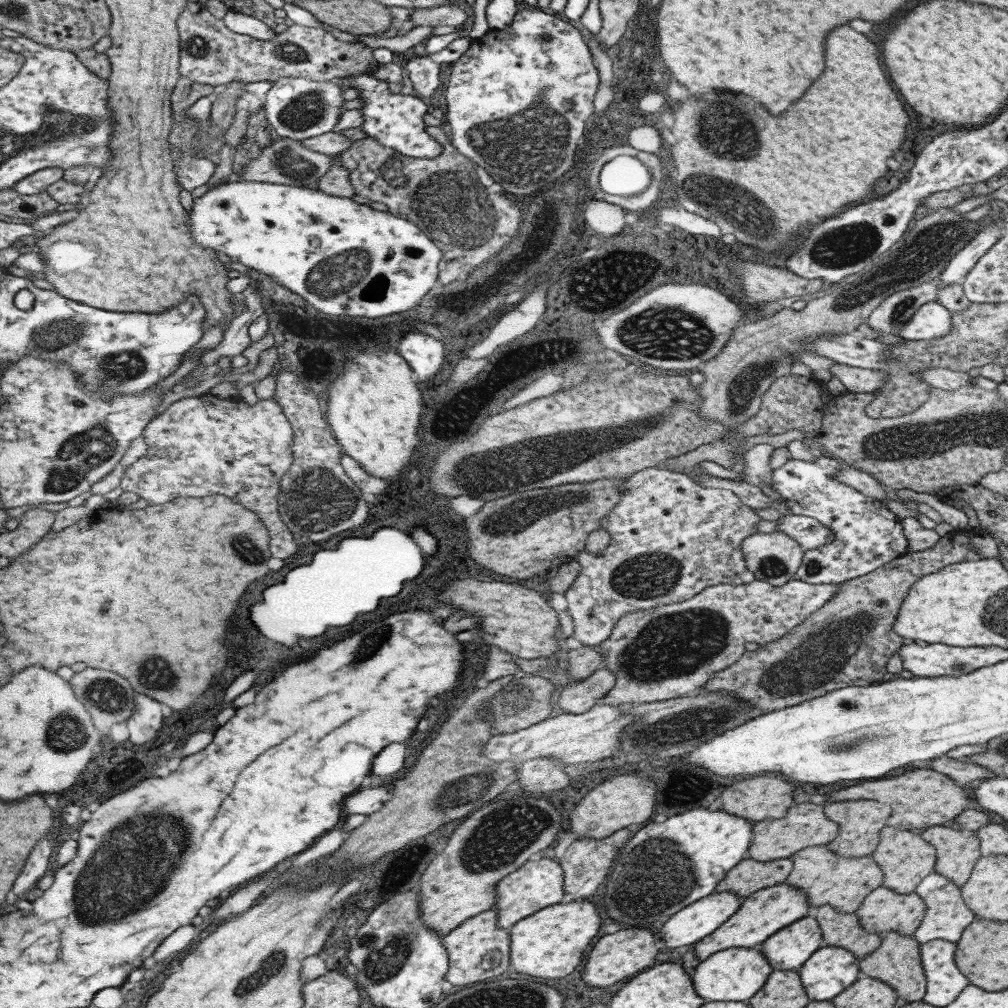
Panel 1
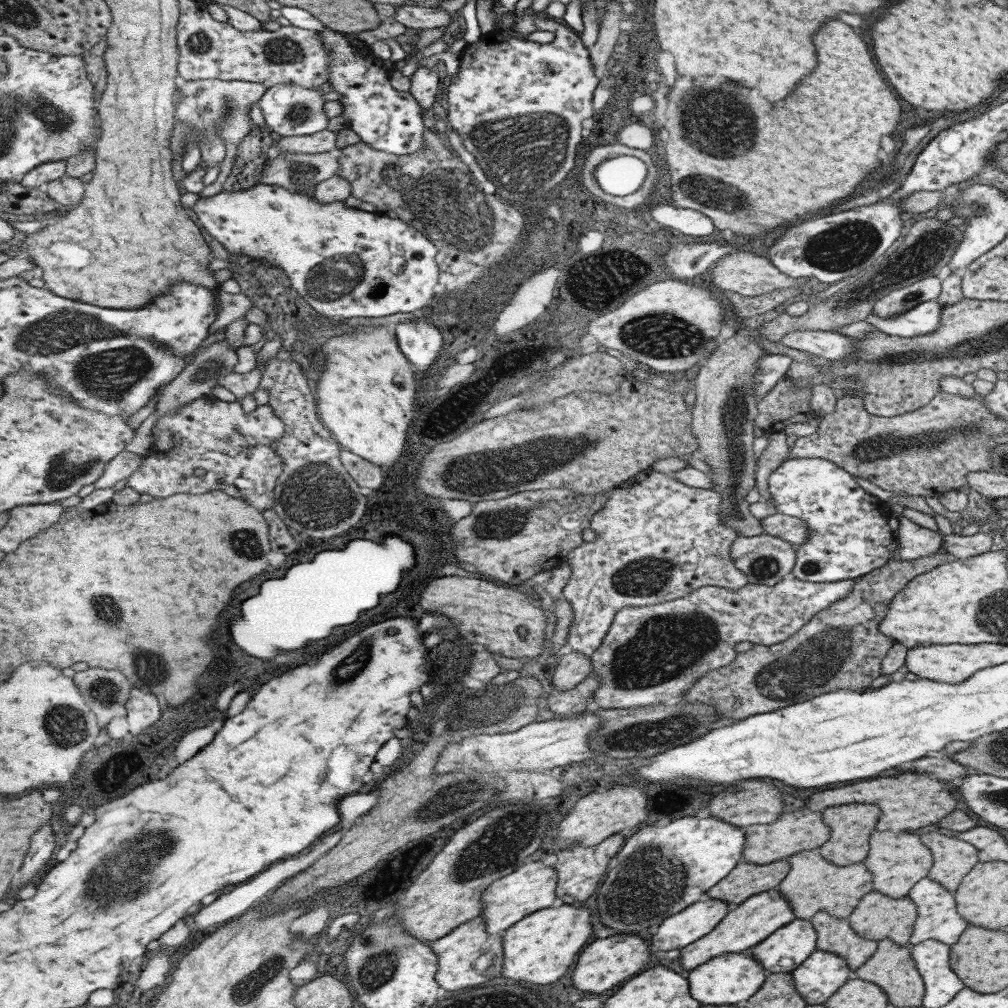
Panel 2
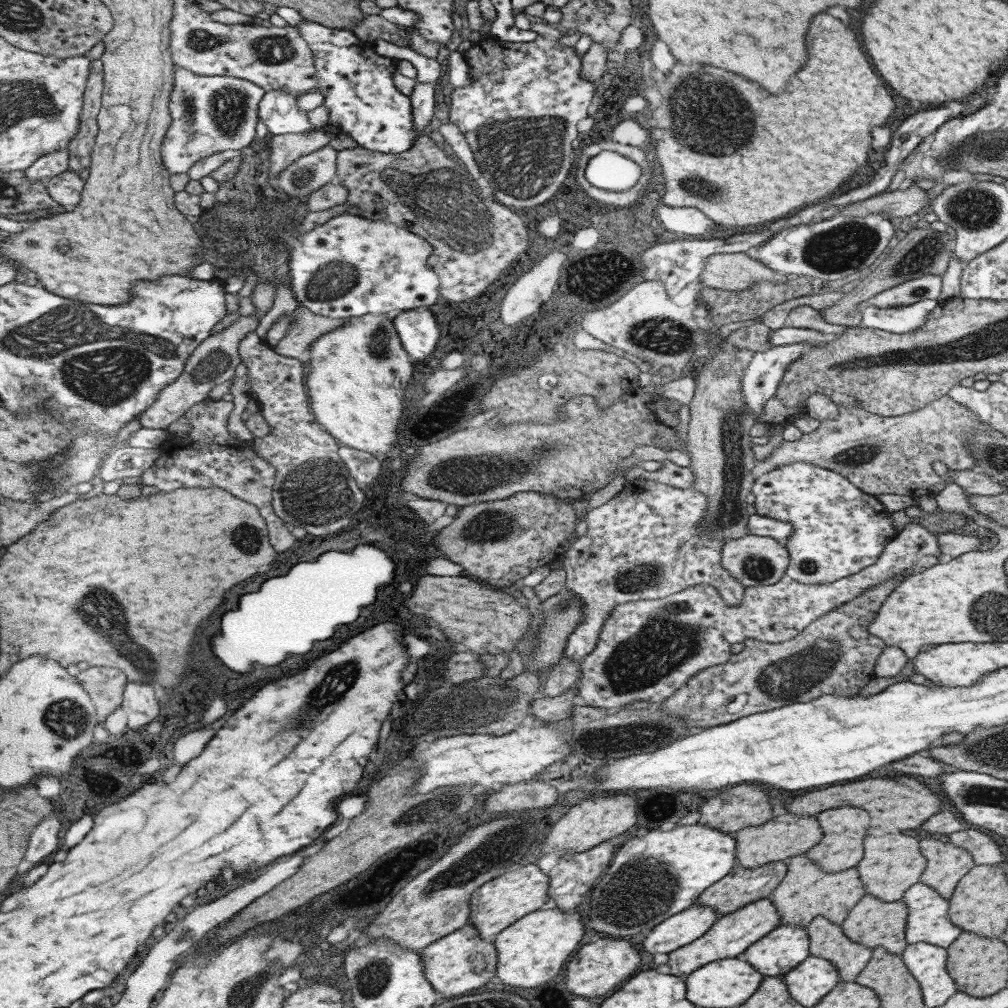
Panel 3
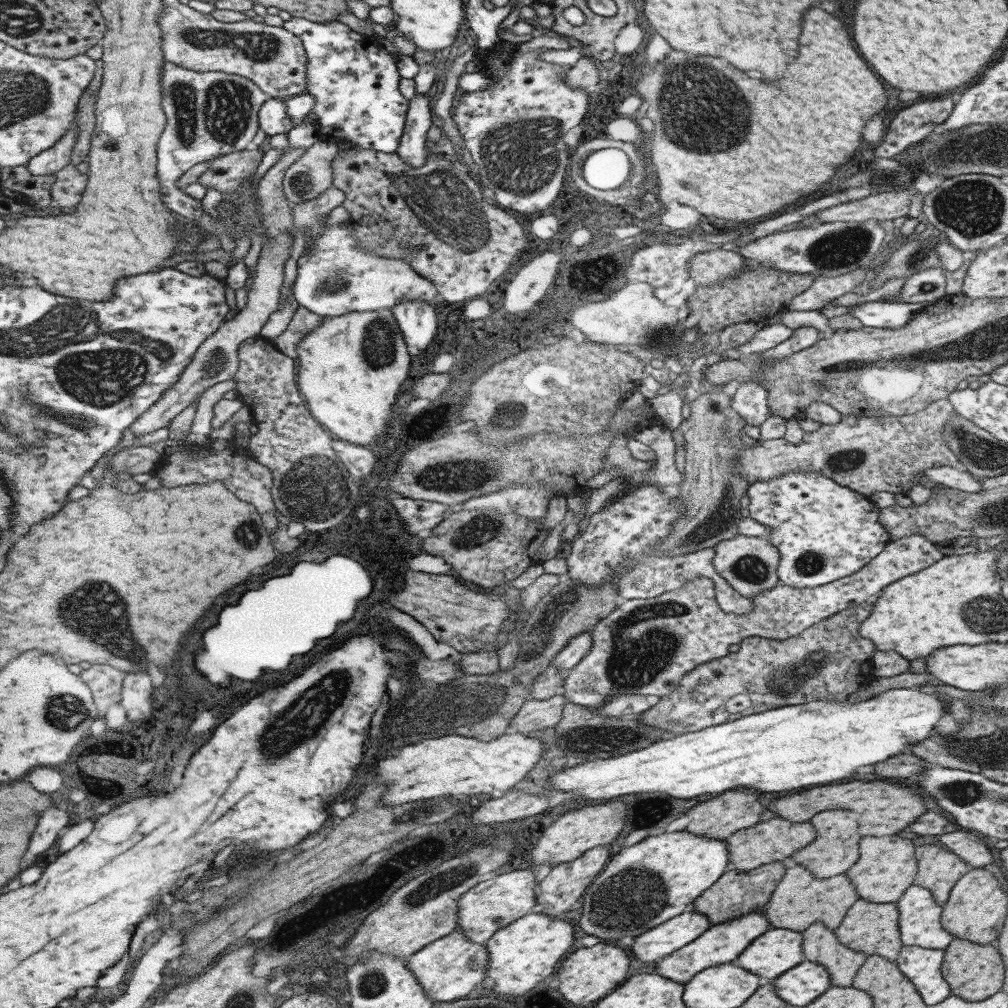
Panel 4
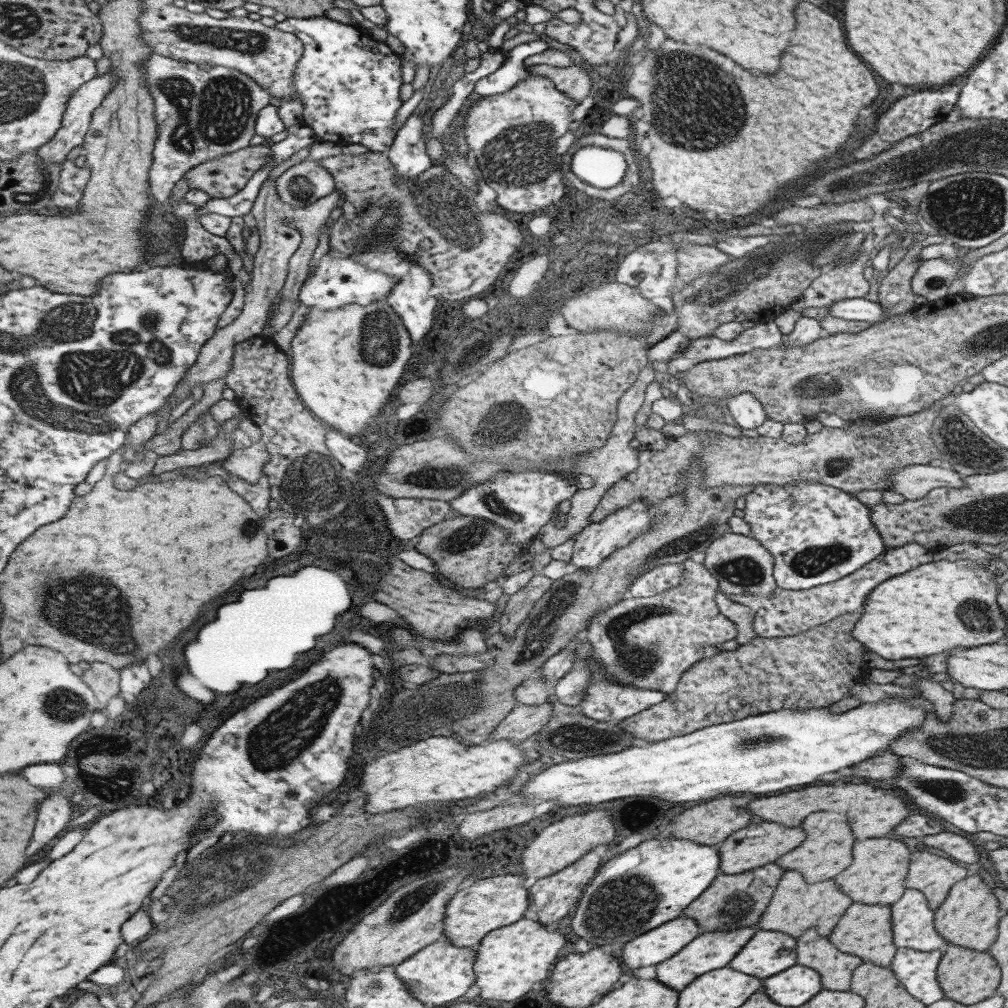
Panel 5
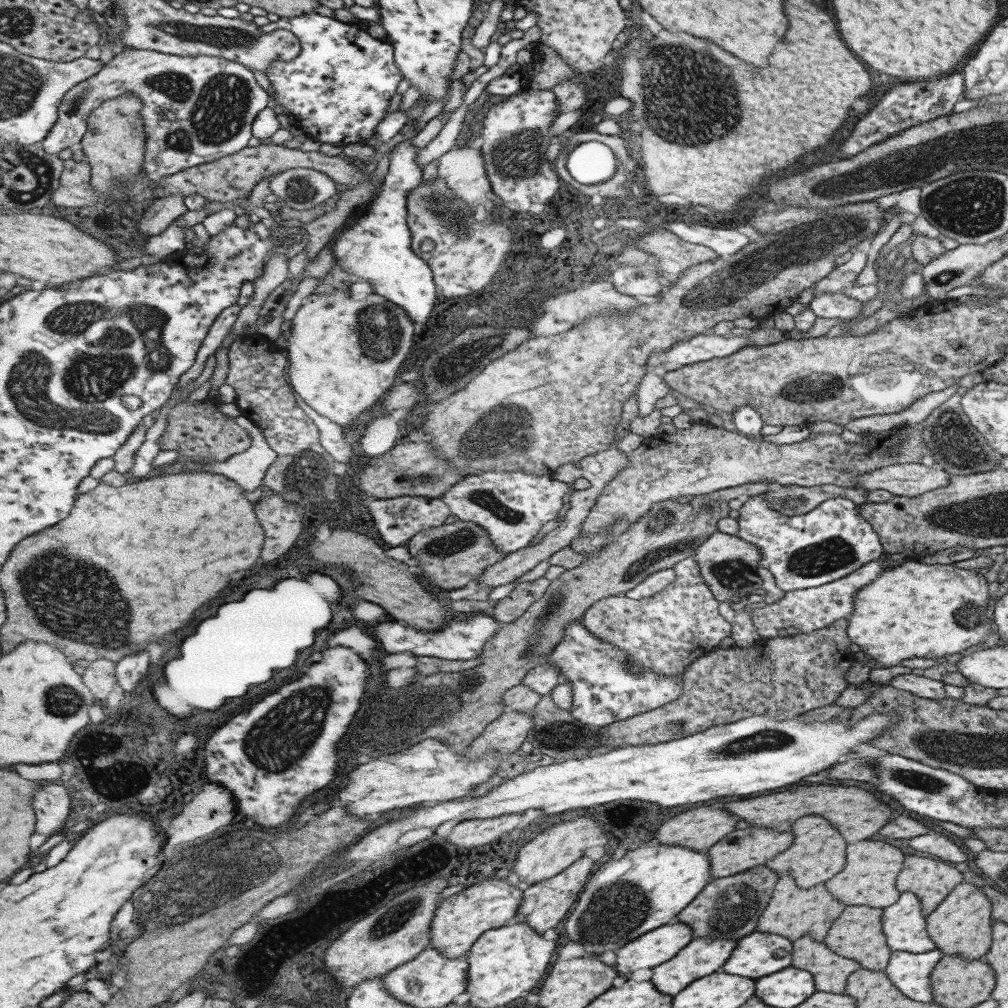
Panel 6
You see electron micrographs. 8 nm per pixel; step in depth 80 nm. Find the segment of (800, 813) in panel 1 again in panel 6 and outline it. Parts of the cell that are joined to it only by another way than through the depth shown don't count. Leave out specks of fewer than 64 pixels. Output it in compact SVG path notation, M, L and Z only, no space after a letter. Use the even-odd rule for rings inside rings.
M758 826L745 827L739 830L728 832L720 838L713 846L705 850L710 856L710 878L721 878L727 875L734 875L741 871L748 870L754 866L762 865L770 858L787 850L792 843L792 834L789 830L779 832L773 828L759 828Z

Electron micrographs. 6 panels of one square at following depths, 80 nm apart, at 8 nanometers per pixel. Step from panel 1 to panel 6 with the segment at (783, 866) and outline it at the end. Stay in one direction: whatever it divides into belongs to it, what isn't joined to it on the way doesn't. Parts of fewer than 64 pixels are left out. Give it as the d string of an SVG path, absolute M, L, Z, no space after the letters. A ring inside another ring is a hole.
M754 866L734 875L710 879L705 888L673 918L690 926L696 938L737 940L756 930L756 922L767 906L778 876L766 866Z

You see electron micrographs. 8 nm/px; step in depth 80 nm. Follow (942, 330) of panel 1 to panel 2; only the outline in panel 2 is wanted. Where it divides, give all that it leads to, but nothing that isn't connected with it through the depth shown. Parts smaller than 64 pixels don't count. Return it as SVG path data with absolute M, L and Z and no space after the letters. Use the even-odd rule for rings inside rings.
M935 300L920 302L917 306L886 319L871 312L864 320L877 331L891 337L914 337L930 333L938 327L940 308Z

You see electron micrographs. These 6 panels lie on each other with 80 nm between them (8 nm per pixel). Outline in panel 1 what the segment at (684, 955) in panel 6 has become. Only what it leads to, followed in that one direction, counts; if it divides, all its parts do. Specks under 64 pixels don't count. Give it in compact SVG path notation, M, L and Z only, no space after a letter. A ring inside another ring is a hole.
M783 882L775 886L769 886L752 892L749 896L742 898L739 908L735 910L723 924L714 930L709 936L697 941L692 950L693 956L701 962L710 954L718 953L727 948L750 948L759 946L768 936L799 920L801 917L810 916L808 897L800 888L790 886Z

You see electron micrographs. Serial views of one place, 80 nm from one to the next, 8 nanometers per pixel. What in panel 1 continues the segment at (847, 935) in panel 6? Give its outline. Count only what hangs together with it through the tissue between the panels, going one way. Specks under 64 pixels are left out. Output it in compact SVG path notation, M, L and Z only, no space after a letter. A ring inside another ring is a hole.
M881 885L865 896L854 913L865 932L884 935L894 930L912 936L925 911L923 901L914 892L899 894Z

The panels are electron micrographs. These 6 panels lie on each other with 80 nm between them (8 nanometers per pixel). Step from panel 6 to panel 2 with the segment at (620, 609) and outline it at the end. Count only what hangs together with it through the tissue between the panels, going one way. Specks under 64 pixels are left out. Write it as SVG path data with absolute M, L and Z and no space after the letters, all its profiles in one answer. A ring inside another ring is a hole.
M903 515L898 516L898 543L886 560L917 560L930 556L940 548L941 537L938 531L923 528ZM792 577L773 586L745 584L741 589L729 590L717 586L703 586L683 598L661 602L653 606L627 606L614 618L602 646L590 657L593 674L602 685L592 696L592 706L601 709L632 709L656 704L681 703L684 694L698 677L728 665L735 658L734 647L739 642L769 647L784 642L796 634L811 617L841 601L853 585L853 579L839 582L802 582Z

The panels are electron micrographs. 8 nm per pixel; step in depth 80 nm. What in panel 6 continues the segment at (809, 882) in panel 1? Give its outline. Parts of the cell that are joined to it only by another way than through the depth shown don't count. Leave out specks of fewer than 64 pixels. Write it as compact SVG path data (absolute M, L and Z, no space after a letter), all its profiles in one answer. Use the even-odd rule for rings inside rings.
M781 876L778 877L774 884L767 906L759 915L756 922L756 931L778 934L791 942L801 938L804 934L808 934L811 940L822 942L827 929L835 918L839 916L843 906L844 904L839 904L839 902L833 900L833 897L827 892L824 883L803 890L794 885L792 876Z

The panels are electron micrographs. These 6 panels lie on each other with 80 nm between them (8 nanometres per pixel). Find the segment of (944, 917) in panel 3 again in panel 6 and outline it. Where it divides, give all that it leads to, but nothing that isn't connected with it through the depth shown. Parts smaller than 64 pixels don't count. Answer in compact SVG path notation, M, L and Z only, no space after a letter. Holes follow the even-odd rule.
M902 892L899 898L882 908L881 932L892 951L911 954L935 949L924 929L925 916L921 914L919 899L912 892Z

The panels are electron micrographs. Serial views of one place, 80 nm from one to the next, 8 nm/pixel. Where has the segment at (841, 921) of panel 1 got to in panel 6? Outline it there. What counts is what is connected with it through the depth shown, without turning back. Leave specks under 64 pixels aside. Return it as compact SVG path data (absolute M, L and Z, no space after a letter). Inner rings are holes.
M808 934L792 942L790 966L811 974L817 992L833 994L844 994L847 977L859 968L854 960L831 952Z

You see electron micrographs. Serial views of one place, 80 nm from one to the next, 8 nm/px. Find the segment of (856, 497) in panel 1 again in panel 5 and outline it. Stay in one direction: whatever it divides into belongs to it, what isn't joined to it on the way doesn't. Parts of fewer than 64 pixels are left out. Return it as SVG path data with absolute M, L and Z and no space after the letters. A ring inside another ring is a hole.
M794 482L794 484L786 484L785 486L779 485L754 485L753 489L745 496L745 505L743 510L742 519L749 525L749 538L755 539L771 556L773 557L772 576L775 580L775 585L783 590L805 590L813 588L813 586L820 586L821 584L828 584L844 578L849 574L855 572L866 566L867 563L873 560L878 554L881 554L885 546L879 533L875 530L873 523L870 519L868 507L859 502L855 496L846 491L839 490L827 484L819 484L818 482Z

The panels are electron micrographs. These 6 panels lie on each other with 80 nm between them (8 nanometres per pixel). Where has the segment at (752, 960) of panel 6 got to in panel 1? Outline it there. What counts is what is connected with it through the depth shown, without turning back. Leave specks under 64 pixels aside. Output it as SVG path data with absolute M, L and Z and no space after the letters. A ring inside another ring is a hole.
M810 915L774 932L756 948L775 971L798 969L822 945L818 922Z

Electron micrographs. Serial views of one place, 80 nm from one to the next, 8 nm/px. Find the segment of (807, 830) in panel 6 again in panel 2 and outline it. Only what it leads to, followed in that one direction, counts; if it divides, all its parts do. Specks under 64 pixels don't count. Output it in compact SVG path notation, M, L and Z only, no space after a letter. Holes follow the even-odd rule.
M847 804L847 806L829 806L823 810L823 822L829 826L829 838L816 850L821 858L827 862L832 862L835 866L847 866L847 864L857 864L867 856L869 850L869 834L875 828L879 810L877 806L871 804ZM861 818L861 826L859 826Z

